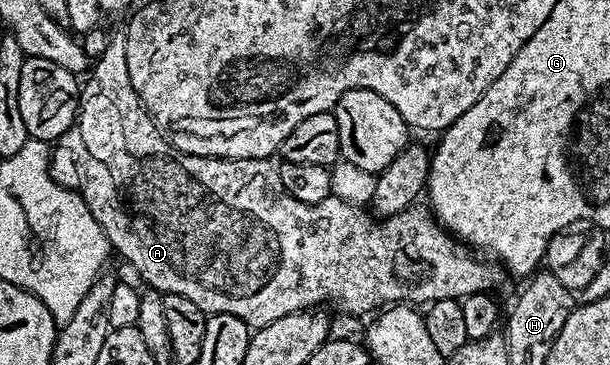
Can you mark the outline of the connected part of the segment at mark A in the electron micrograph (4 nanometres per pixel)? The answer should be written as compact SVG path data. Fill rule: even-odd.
M126 30L111 31L107 40L107 48L98 58L94 60L89 74L81 87L81 98L79 100L79 114L75 126L71 127L57 141L57 146L52 150L49 167L52 172L64 171L67 176L62 176L61 182L64 187L78 188L87 203L89 213L101 225L108 243L124 259L131 263L131 267L144 279L148 288L155 288L163 295L180 295L189 297L193 305L206 311L208 316L229 313L233 317L241 317L247 326L258 329L277 321L277 317L285 317L289 313L297 313L308 309L318 308L328 299L336 303L343 311L352 311L359 315L362 311L374 312L376 309L392 304L430 305L437 300L462 299L473 292L490 292L491 287L499 287L506 279L508 272L502 266L494 262L482 263L480 256L473 253L468 244L458 240L426 206L412 205L405 208L401 213L388 215L376 221L372 212L360 209L354 203L345 203L334 197L321 201L317 205L308 205L305 201L297 201L281 185L279 168L271 159L211 159L208 155L186 155L181 149L172 145L170 138L160 131L155 120L143 107L143 102L137 97L133 85L129 81L129 61L125 61L125 45L127 44Z

